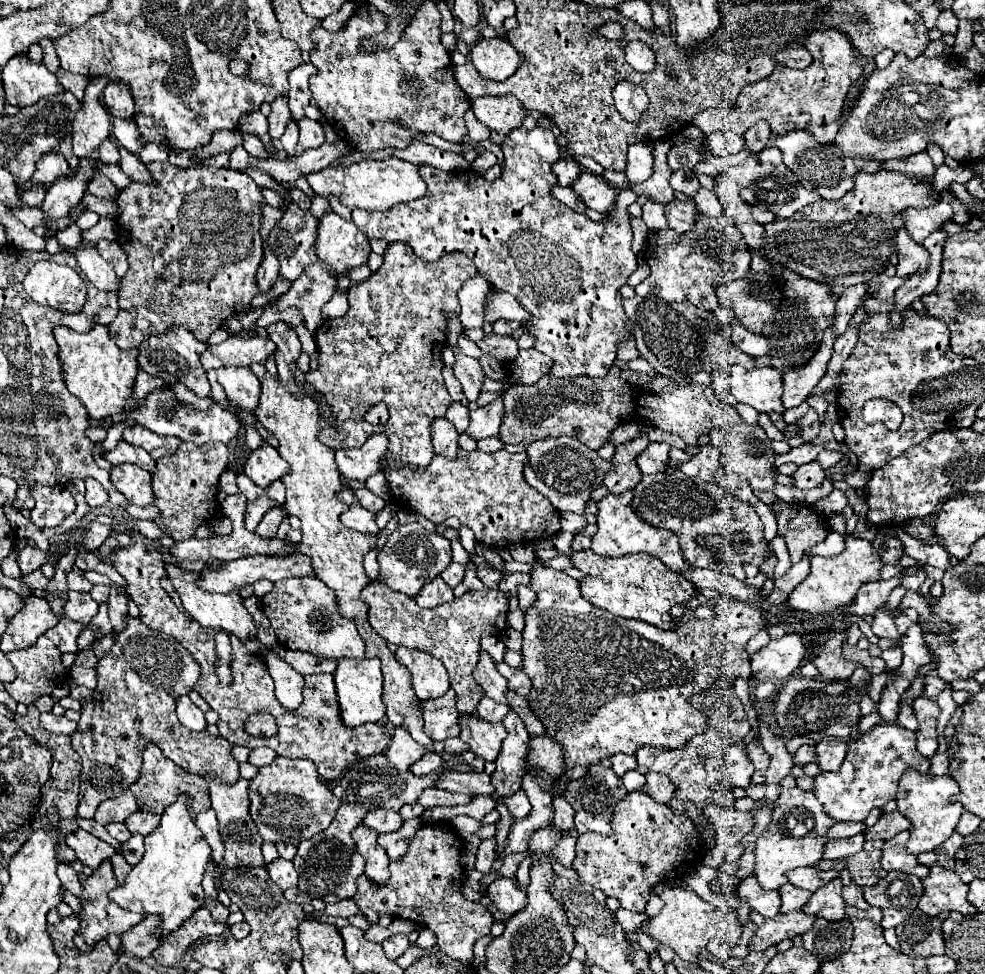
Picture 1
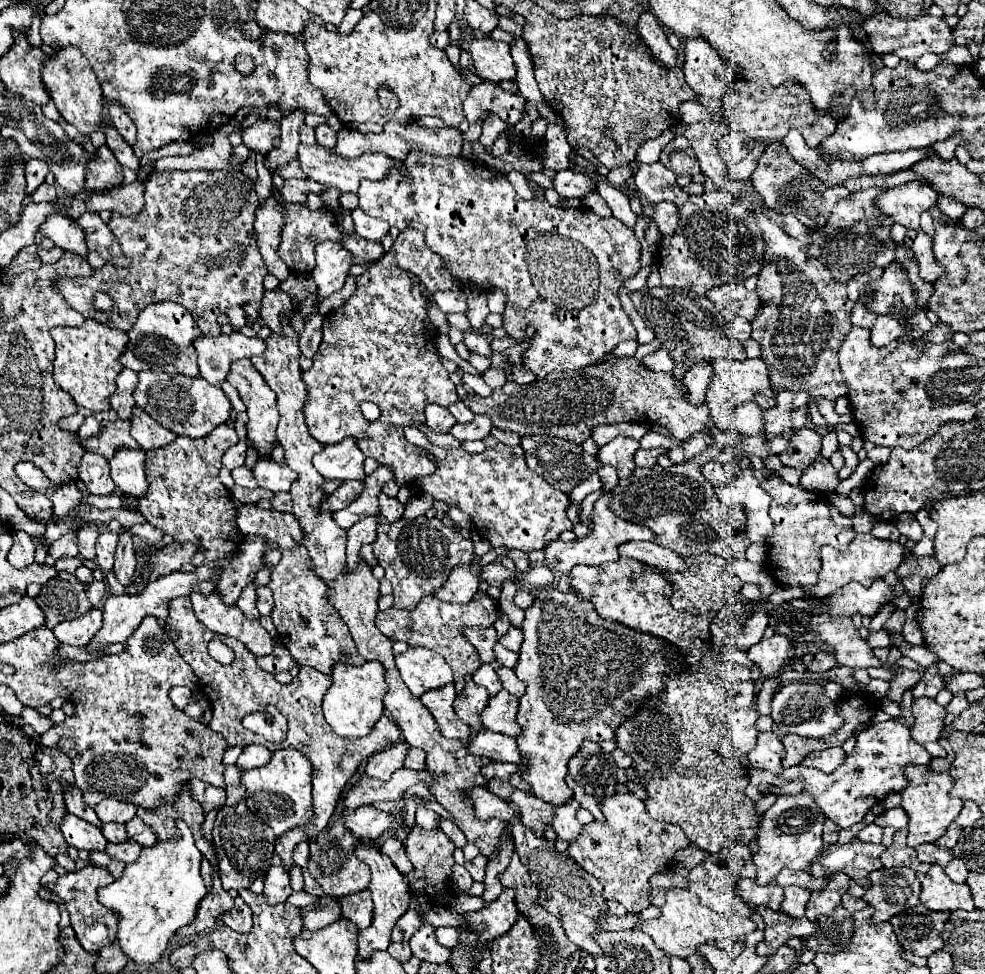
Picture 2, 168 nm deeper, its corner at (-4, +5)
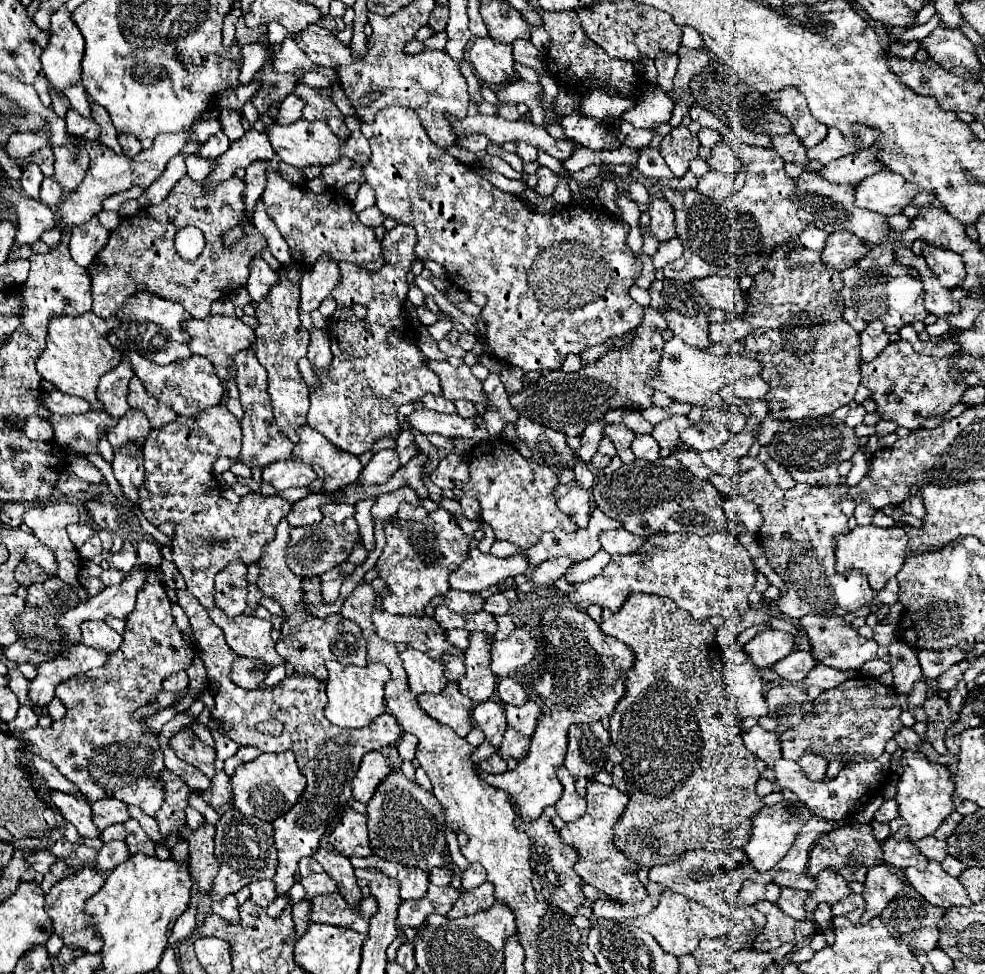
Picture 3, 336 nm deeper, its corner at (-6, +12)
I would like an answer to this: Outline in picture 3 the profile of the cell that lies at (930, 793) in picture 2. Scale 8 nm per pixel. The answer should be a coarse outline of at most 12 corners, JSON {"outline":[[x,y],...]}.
{"outline":[[902,754],[898,812],[912,842],[954,812],[946,766]]}

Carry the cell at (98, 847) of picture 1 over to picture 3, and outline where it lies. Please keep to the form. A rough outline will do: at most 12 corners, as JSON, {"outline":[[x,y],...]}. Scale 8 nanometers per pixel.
{"outline":[[50,790],[50,802],[82,838],[98,838],[90,804]]}

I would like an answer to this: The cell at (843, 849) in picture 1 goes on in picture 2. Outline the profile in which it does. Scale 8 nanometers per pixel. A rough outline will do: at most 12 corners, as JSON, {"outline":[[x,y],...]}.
{"outline":[[870,823],[858,833],[856,839],[880,843],[882,829]]}

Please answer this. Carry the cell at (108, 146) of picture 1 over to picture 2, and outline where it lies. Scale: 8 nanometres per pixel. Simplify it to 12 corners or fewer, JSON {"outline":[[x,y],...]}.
{"outline":[[102,145],[88,165],[86,191],[122,181],[114,153]]}

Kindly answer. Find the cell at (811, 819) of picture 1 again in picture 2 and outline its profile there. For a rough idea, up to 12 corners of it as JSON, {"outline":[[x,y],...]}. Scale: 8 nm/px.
{"outline":[[808,791],[778,795],[758,827],[756,881],[808,869],[826,817]]}

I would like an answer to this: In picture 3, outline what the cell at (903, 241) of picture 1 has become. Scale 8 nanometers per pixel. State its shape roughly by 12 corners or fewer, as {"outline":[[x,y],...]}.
{"outline":[[924,244],[924,258],[944,288],[966,278],[962,256]]}

